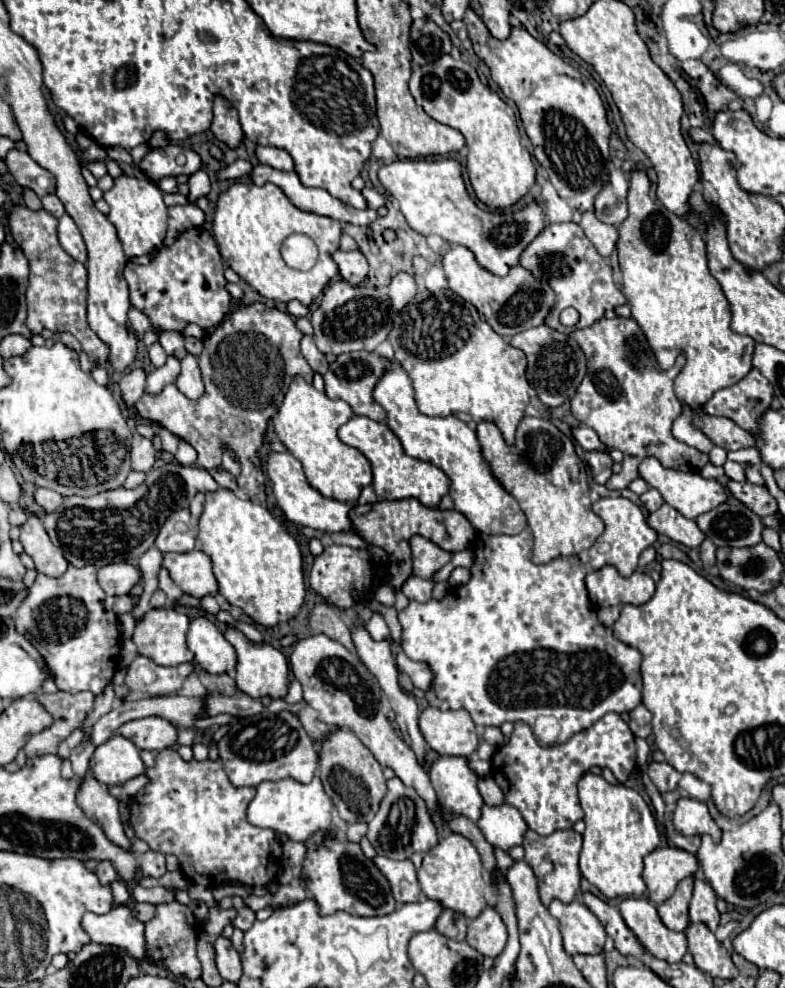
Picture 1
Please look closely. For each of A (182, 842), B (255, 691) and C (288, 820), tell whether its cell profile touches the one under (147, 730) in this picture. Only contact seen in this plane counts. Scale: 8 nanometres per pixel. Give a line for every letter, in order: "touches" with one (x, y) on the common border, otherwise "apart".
A: touches (164, 748)
B: apart
C: apart

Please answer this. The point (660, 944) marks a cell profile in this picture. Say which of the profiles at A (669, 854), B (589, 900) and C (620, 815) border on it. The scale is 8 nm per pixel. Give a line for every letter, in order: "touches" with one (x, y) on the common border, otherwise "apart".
A: touches (650, 901)
B: touches (625, 922)
C: touches (633, 896)

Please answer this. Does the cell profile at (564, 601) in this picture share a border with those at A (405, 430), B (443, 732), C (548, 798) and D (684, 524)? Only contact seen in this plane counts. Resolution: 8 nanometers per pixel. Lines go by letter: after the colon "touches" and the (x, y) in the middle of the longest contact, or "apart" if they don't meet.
A: touches (502, 533)
B: touches (467, 712)
C: touches (592, 724)
D: apart

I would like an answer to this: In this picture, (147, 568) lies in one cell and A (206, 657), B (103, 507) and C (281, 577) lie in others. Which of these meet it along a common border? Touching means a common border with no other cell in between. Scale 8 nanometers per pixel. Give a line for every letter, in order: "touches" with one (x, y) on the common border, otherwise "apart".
A: apart
B: touches (144, 552)
C: apart

